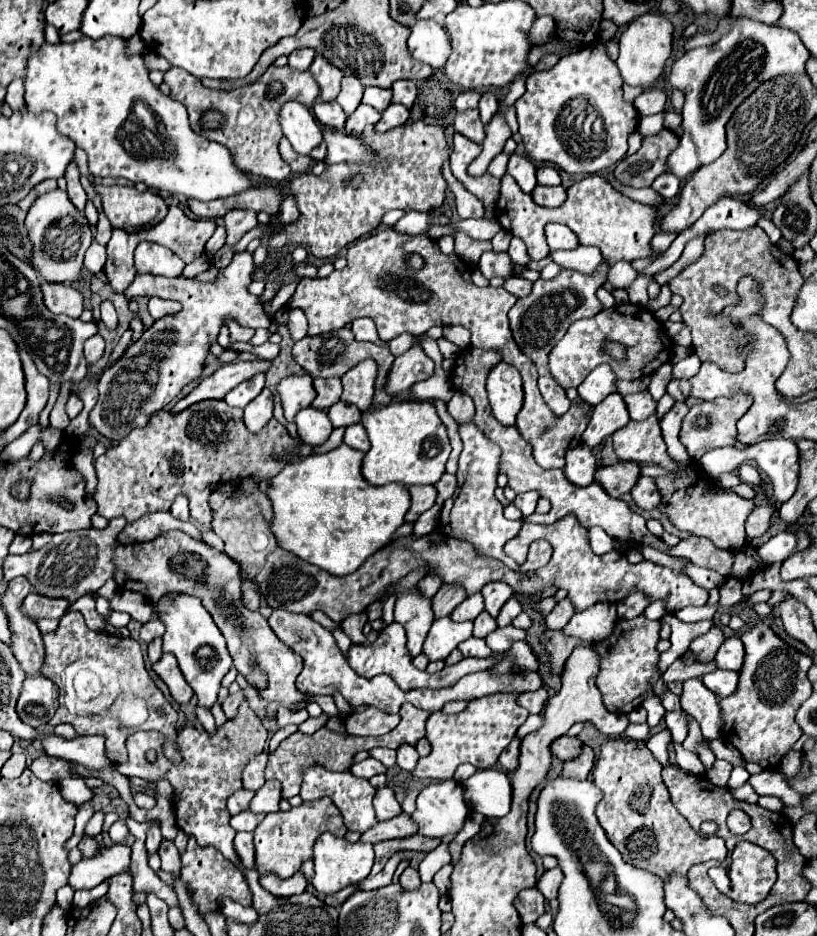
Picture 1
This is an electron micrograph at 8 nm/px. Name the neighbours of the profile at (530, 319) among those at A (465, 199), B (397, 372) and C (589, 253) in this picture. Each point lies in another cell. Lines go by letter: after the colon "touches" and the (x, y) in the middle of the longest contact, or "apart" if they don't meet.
A: apart
B: apart
C: touches (581, 271)

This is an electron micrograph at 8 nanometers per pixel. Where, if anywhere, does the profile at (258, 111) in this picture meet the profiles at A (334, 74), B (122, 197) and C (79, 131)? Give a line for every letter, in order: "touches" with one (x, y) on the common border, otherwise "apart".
A: touches (315, 82)
B: apart
C: touches (205, 136)

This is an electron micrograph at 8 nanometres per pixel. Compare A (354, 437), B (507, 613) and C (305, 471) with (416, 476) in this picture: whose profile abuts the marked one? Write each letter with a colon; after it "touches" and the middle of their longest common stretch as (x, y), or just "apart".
A: touches (367, 436)
B: apart
C: touches (371, 483)

